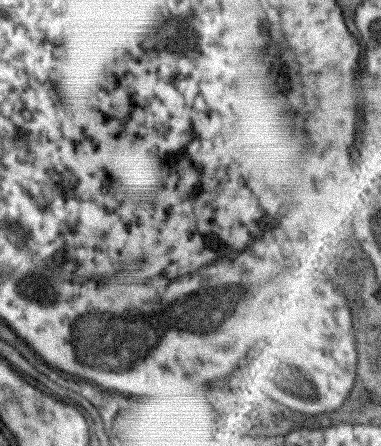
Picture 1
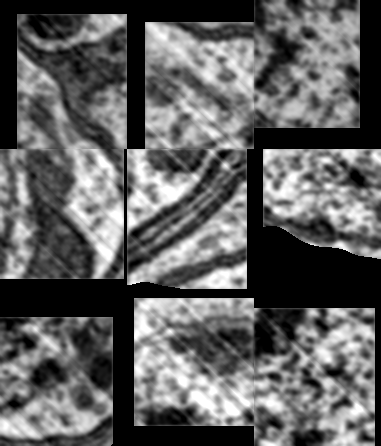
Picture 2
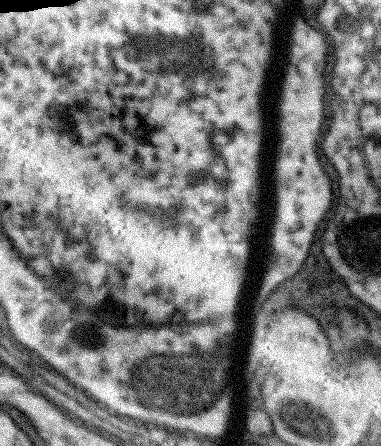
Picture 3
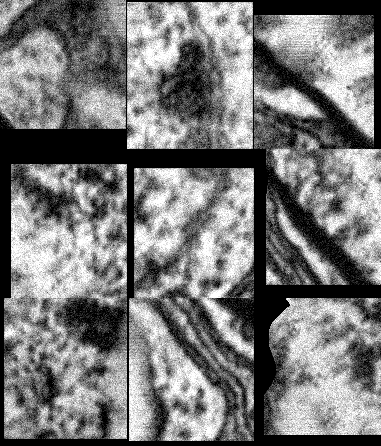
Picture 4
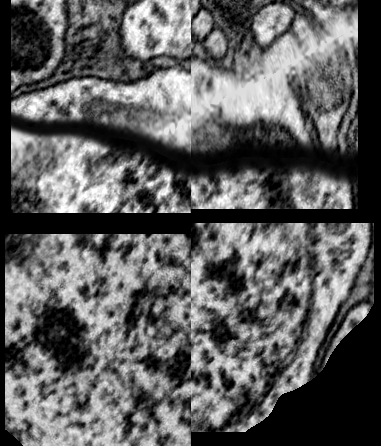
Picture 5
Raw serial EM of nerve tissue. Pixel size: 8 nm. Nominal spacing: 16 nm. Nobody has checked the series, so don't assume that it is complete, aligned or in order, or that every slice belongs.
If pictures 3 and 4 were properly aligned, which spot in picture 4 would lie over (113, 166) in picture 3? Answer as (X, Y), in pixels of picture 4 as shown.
(10, 418)

